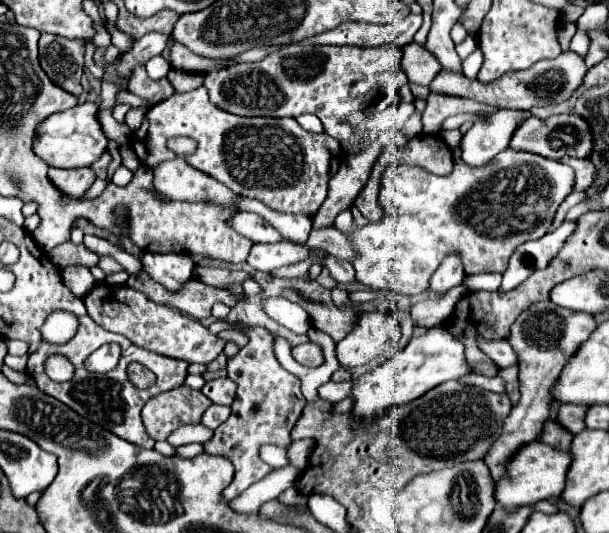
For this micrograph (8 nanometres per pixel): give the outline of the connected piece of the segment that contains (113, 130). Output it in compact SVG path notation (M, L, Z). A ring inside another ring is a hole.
M101 108L98 117L103 132L109 140L114 140L121 146L129 142L131 137L129 127L117 122L112 115L112 110Z

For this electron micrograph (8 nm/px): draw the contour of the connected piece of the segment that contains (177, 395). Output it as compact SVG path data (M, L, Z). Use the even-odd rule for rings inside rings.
M187 385L161 393L143 407L143 423L155 441L163 441L169 433L187 423L201 423L201 415L211 401Z

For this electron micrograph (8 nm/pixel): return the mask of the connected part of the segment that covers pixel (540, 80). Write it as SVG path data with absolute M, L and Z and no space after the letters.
M567 51L567 53L561 53L555 59L539 61L525 71L507 73L493 83L471 81L471 79L463 77L461 73L441 69L437 73L437 77L433 79L433 83L429 85L429 89L431 89L431 93L437 93L437 95L467 97L467 99L475 99L475 101L481 101L481 103L487 103L487 105L495 105L499 109L523 109L525 111L525 109L531 109L531 107L537 107L537 105L543 107L543 105L567 101L571 97L571 93L581 85L585 73L587 73L587 67L583 63L583 57L573 53L573 51Z

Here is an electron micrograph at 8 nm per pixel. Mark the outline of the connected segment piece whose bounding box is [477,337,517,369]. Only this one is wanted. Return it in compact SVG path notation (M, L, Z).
M477 337L477 345L479 349L493 359L493 363L503 369L503 367L509 367L517 361L517 355L515 351L507 345L507 341L485 341L483 337Z

